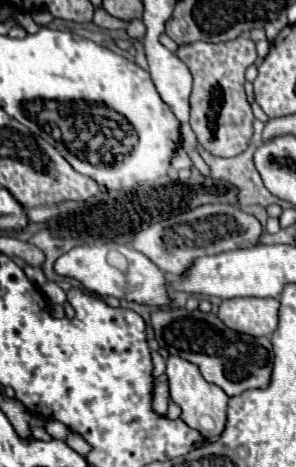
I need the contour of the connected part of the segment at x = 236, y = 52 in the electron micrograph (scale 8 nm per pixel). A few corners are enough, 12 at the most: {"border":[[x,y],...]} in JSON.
{"border":[[189,43],[191,129],[211,155],[253,135],[245,69],[255,43]]}

